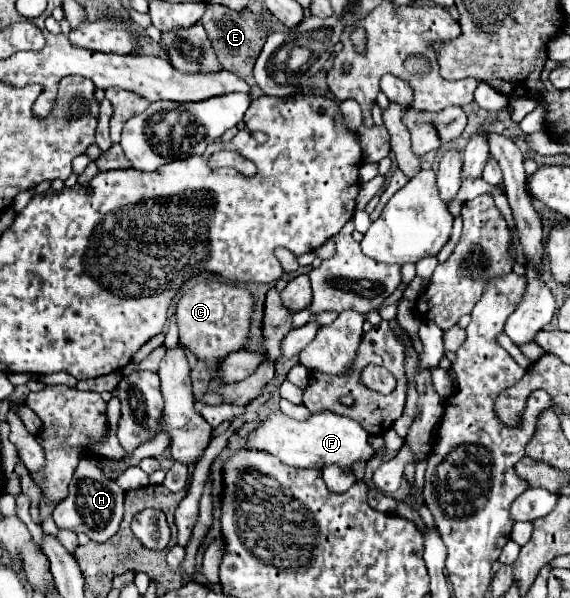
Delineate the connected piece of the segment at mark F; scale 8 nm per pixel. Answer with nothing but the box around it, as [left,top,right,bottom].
[247,410,375,468]

